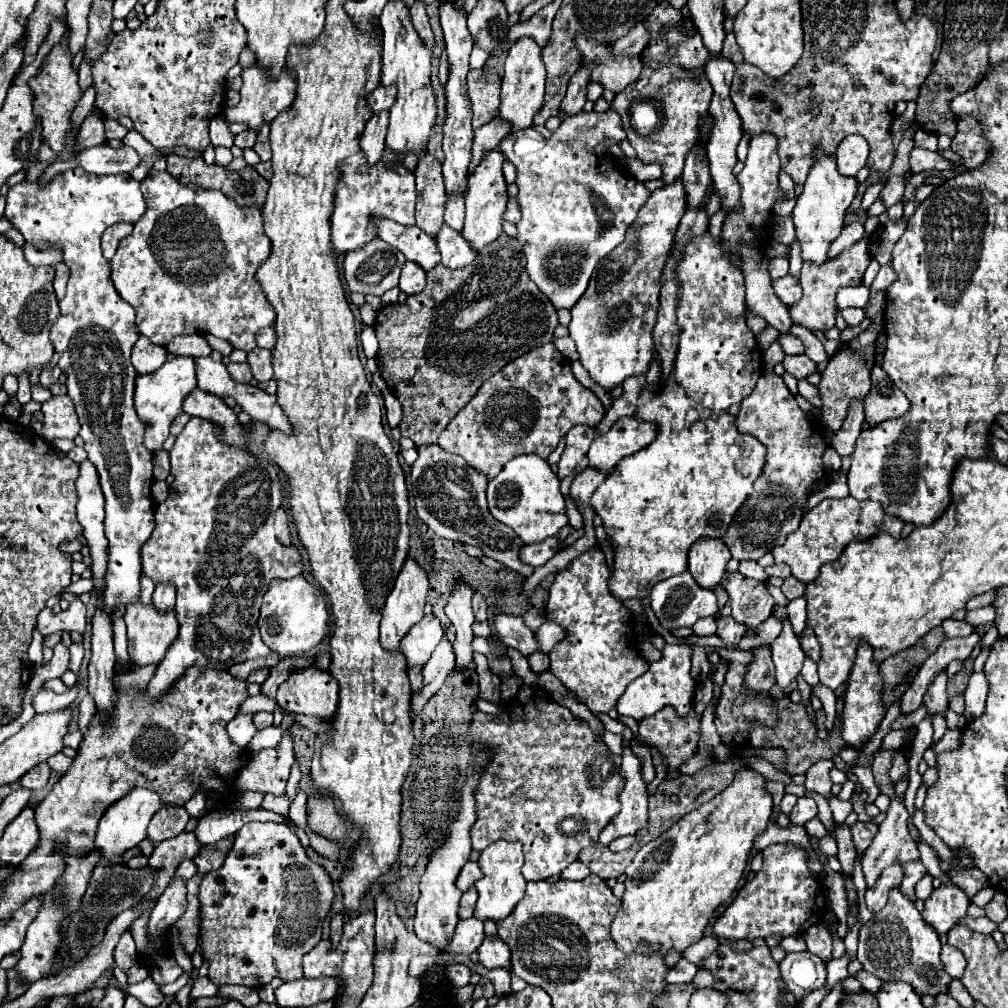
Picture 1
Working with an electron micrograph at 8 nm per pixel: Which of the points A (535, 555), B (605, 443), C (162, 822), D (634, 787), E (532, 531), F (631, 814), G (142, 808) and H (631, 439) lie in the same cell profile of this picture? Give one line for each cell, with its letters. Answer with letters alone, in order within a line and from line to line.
A
B H
C
D F
E
G

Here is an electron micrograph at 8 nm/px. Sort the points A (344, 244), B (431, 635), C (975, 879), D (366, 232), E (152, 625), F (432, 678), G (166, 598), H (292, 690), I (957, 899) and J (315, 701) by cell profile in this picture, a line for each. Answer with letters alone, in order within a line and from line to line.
A D
B
C
E
F
G
H J
I

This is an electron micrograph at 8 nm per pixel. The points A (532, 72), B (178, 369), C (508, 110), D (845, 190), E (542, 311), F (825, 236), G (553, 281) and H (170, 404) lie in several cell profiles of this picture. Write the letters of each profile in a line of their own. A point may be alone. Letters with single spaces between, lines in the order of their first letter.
A C
B H
D F
E
G

